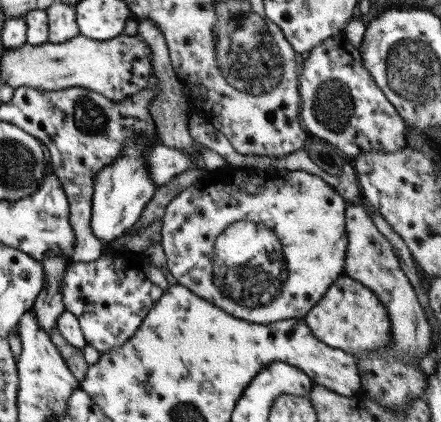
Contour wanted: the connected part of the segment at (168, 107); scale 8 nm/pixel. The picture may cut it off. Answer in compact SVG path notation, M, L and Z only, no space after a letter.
M148 18L137 20L137 35L151 51L151 66L153 69L151 80L158 83L157 98L150 100L150 104L147 106L147 112L153 118L153 123L155 124L155 132L158 134L162 146L174 148L174 150L180 150L180 152L190 152L193 140L188 135L188 129L186 128L188 118L187 97L184 95L184 87L180 85L172 66L170 66L170 56L168 56L166 44L156 24L152 20L148 20Z

